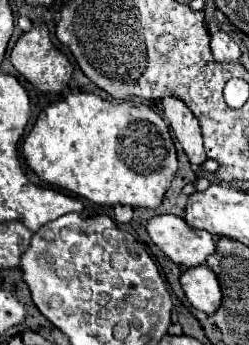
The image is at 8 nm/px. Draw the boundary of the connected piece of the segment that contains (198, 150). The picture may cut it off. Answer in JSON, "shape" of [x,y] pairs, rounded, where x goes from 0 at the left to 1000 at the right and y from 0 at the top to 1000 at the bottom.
{"shape":[[[663,281],[655,322],[687,357],[687,374],[711,397],[711,409],[727,414],[735,438],[751,443],[759,467],[775,478],[815,478],[831,449],[823,449],[815,409],[807,409],[807,368],[791,357],[783,333],[711,281]]]}

